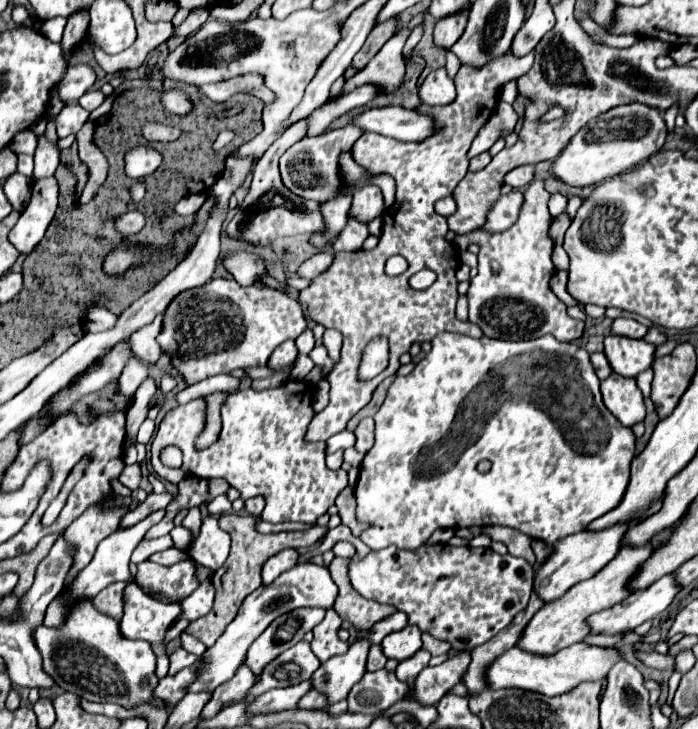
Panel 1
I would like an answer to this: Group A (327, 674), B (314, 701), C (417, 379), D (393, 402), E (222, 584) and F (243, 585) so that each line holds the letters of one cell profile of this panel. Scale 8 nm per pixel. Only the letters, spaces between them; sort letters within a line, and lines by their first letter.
A
B
C D
E F

